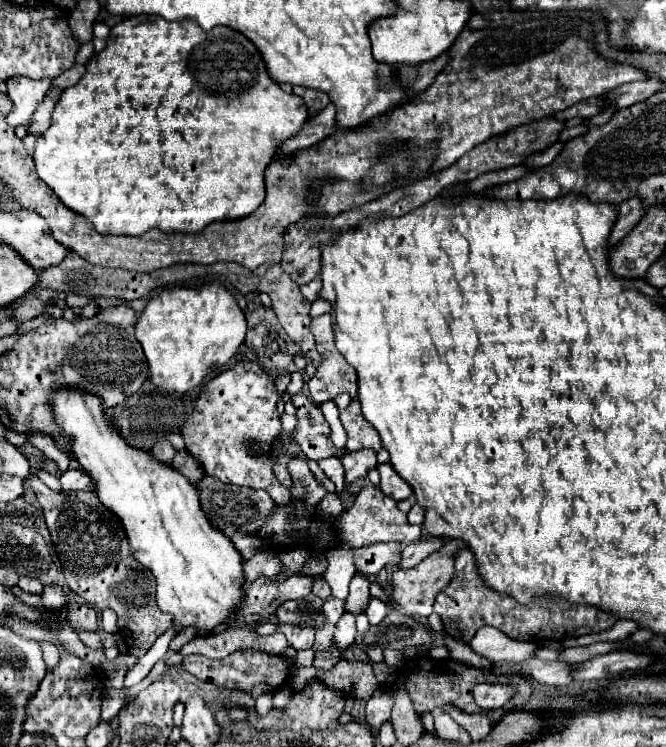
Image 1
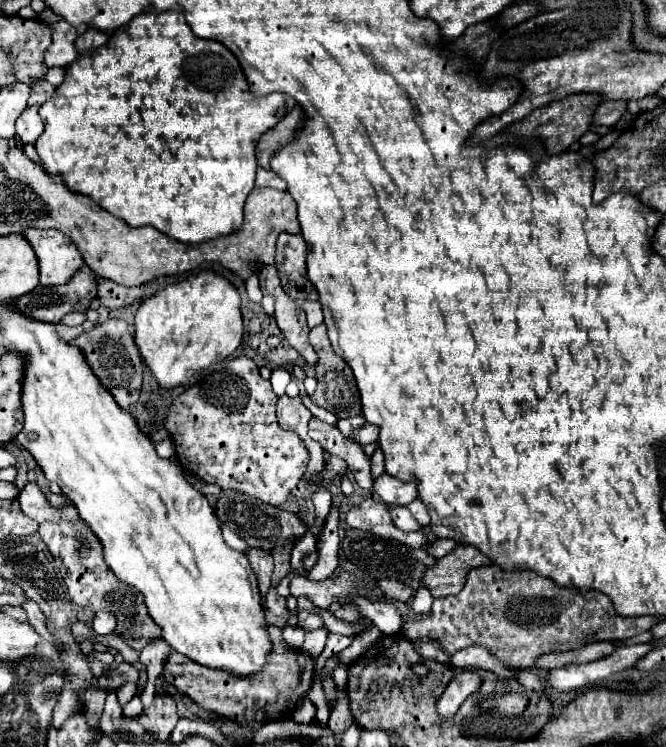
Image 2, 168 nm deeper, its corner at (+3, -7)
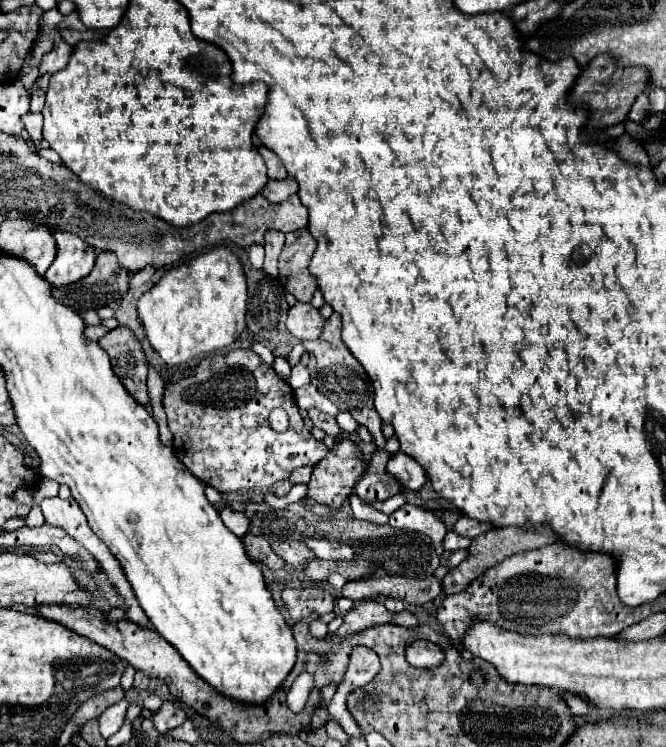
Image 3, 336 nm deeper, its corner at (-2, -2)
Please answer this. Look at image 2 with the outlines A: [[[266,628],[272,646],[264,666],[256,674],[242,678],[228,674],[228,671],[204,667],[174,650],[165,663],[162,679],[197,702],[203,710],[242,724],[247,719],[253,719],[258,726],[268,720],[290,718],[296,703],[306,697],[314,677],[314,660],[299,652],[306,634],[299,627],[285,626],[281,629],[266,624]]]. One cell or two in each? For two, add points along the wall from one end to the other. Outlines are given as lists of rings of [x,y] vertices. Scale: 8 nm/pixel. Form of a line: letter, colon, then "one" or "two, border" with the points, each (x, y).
A: two, border (282, 629), (281, 634), (284, 642), (290, 648), (298, 651)

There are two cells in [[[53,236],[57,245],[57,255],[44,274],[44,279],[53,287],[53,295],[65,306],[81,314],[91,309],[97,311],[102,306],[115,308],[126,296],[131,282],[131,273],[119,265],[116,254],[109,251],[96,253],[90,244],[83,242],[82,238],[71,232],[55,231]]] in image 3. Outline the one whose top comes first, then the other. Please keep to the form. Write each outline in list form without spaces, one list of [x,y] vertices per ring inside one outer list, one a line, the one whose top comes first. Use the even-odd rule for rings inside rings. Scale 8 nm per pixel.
[[[55,231],[53,236],[57,245],[57,255],[44,274],[44,279],[52,287],[59,288],[78,282],[92,272],[97,253],[90,244],[71,232]]]
[[[103,251],[97,253],[96,262],[92,272],[84,278],[63,287],[53,287],[53,295],[60,301],[83,314],[88,310],[97,311],[102,306],[115,308],[119,301],[126,296],[131,282],[131,273],[127,268],[119,265],[119,260],[114,253]]]

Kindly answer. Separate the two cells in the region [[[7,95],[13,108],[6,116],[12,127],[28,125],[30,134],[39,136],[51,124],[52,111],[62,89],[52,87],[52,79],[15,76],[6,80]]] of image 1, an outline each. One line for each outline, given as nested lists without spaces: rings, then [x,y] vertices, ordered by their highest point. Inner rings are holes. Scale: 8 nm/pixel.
[[[15,76],[6,80],[7,95],[13,103],[13,108],[6,116],[8,125],[12,127],[29,125],[32,114],[41,100],[51,90],[52,79],[30,79],[25,76]]]
[[[51,88],[44,100],[41,100],[40,105],[37,106],[36,111],[32,114],[28,125],[28,132],[30,134],[37,137],[44,132],[44,129],[49,128],[52,111],[56,107],[56,101],[60,99],[61,92],[63,92],[61,88]]]

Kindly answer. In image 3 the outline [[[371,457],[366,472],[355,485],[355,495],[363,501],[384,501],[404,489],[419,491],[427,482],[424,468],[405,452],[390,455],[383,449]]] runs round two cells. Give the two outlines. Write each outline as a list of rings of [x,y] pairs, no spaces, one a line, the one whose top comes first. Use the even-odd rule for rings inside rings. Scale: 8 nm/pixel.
[[[383,449],[375,451],[369,460],[366,472],[355,485],[355,491],[361,500],[366,502],[378,502],[386,500],[399,492],[403,492],[403,486],[399,485],[396,478],[387,473],[387,464],[391,455]]]
[[[401,451],[391,455],[387,464],[387,473],[396,478],[399,485],[406,490],[419,491],[427,482],[426,472],[420,463]]]

